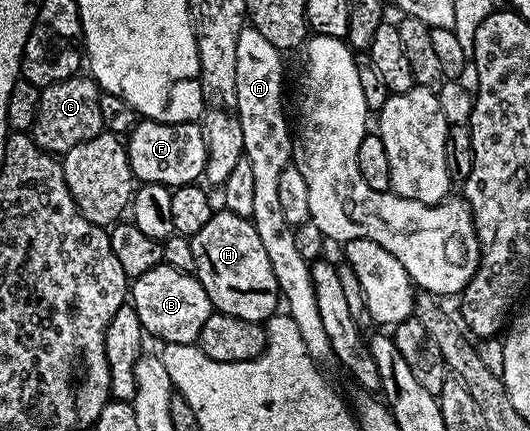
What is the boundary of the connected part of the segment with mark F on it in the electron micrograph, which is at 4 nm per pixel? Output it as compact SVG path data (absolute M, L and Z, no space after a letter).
M143 118L125 136L128 165L139 184L155 183L171 189L198 183L205 176L208 161L206 132L201 122L161 123Z

